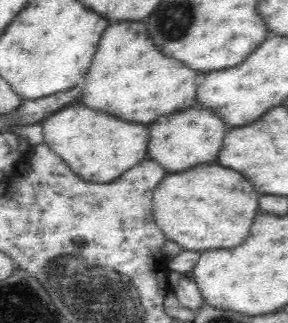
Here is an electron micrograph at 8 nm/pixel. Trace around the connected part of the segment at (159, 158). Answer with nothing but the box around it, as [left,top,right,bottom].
[147,107,231,174]

